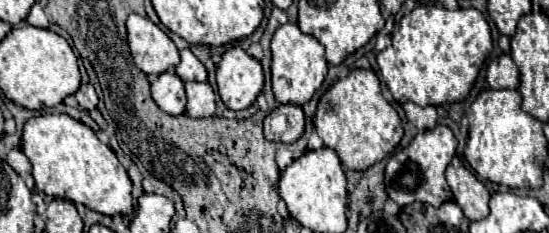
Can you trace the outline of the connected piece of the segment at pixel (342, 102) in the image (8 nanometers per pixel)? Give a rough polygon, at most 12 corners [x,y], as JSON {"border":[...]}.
{"border":[[351,70],[317,104],[315,132],[349,170],[403,138],[373,70]]}

